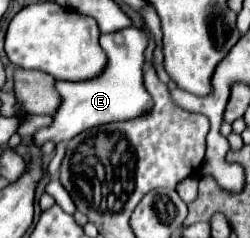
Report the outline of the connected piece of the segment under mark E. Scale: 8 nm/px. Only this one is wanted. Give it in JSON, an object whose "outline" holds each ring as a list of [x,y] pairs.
{"outline":[[[130,25],[116,33],[102,33],[100,45],[102,49],[106,49],[106,57],[108,57],[104,71],[86,81],[76,81],[76,83],[56,81],[56,91],[60,95],[60,107],[56,109],[56,115],[52,115],[52,123],[34,133],[32,145],[42,147],[46,141],[54,141],[54,143],[70,141],[86,129],[112,123],[112,121],[134,119],[152,107],[152,99],[142,83],[146,33]]]}

